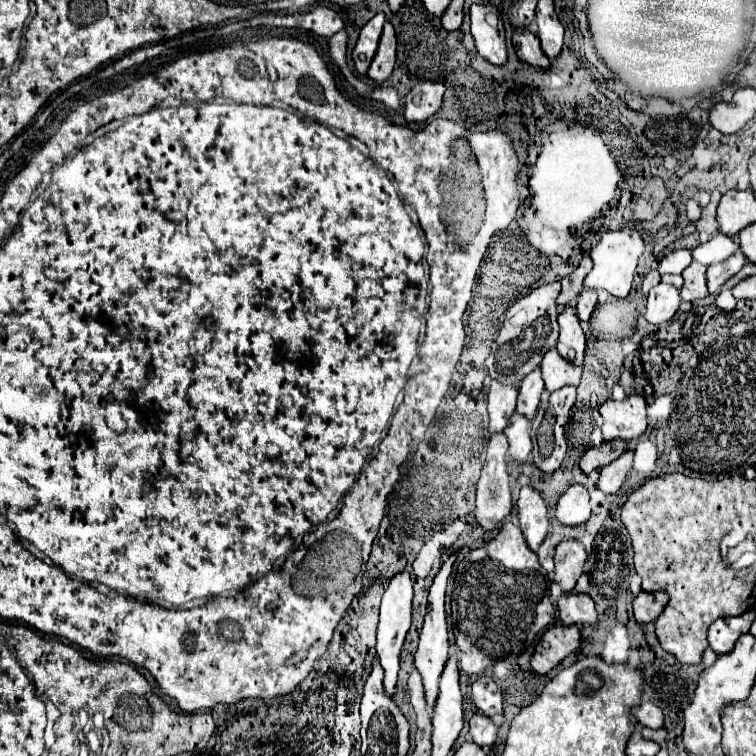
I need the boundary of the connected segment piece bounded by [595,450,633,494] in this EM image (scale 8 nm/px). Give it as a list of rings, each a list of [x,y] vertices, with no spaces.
[[[627,450],[625,454],[621,454],[617,460],[613,460],[609,466],[603,466],[599,472],[599,480],[595,482],[595,486],[603,492],[603,494],[615,494],[623,480],[627,478],[629,470],[633,464],[633,452]]]

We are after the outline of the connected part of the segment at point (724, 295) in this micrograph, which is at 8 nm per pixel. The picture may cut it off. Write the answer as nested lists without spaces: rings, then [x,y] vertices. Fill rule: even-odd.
[[[721,290],[721,294],[717,296],[717,300],[715,300],[715,306],[719,306],[721,310],[725,310],[725,312],[729,312],[729,310],[733,310],[735,308],[735,304],[737,304],[737,300],[733,298],[733,294],[731,294],[731,290]]]

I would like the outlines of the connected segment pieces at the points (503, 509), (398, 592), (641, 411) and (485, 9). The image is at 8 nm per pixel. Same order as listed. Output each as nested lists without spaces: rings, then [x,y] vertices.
[[[503,432],[491,434],[487,442],[487,460],[477,482],[477,510],[475,518],[485,530],[493,530],[511,514],[511,490],[507,472],[509,442]]]
[[[399,572],[391,578],[389,588],[383,594],[381,600],[381,620],[377,628],[377,654],[381,658],[381,666],[385,670],[385,690],[387,694],[393,696],[395,692],[395,682],[397,682],[397,672],[399,672],[399,654],[403,650],[405,634],[411,626],[411,600],[413,600],[413,580],[409,572]]]
[[[627,396],[625,400],[607,400],[599,406],[599,412],[603,416],[603,438],[623,438],[623,440],[635,440],[647,430],[647,414],[645,414],[645,398],[643,396]]]
[[[489,2],[473,4],[471,6],[471,34],[475,38],[477,52],[489,60],[491,64],[505,64],[507,62],[507,46],[505,46],[505,28],[499,22],[497,6]]]

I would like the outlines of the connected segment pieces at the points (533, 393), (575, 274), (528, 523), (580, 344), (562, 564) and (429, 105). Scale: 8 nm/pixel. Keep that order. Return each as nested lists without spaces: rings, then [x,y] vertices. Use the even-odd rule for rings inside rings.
[[[539,368],[531,370],[521,380],[521,386],[519,386],[519,396],[517,396],[517,410],[519,410],[519,414],[523,414],[527,418],[533,418],[535,410],[539,408],[543,388],[545,388],[545,384],[543,384],[543,378],[541,378],[541,370]]]
[[[583,256],[583,260],[579,262],[579,266],[577,266],[569,276],[565,276],[565,278],[561,280],[563,288],[561,288],[561,294],[559,294],[559,298],[557,298],[557,304],[559,304],[559,306],[565,306],[565,304],[569,304],[573,298],[579,296],[579,292],[583,290],[583,278],[591,272],[591,266],[593,266],[591,258],[589,258],[589,256]]]
[[[523,486],[517,500],[519,508],[519,526],[525,534],[525,540],[531,550],[537,550],[543,538],[547,536],[547,508],[539,490],[533,486]]]
[[[569,304],[559,314],[559,340],[557,350],[561,356],[569,358],[573,364],[583,364],[583,350],[585,350],[585,334],[579,324],[579,316],[575,308]]]
[[[563,540],[555,548],[555,578],[561,582],[563,590],[571,592],[583,572],[587,562],[585,546],[579,540]]]
[[[421,80],[405,96],[403,116],[407,122],[423,122],[431,118],[441,108],[441,98],[445,94],[443,82]]]

